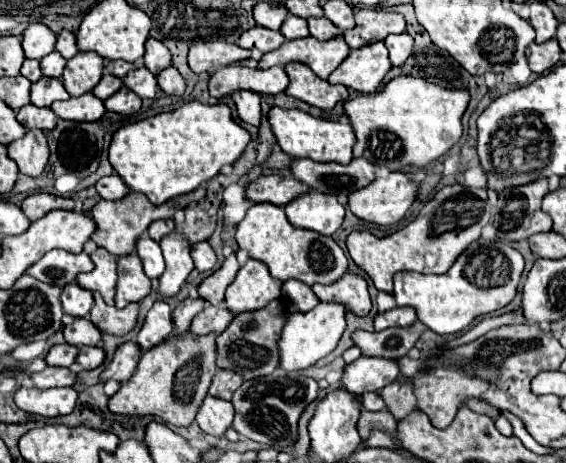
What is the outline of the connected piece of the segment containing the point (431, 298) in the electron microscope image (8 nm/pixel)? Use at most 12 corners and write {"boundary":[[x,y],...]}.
{"boundary":[[473,242],[441,276],[395,274],[397,306],[457,334],[507,306],[523,256]]}

